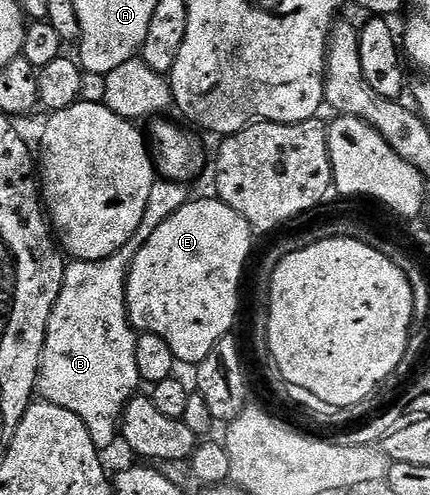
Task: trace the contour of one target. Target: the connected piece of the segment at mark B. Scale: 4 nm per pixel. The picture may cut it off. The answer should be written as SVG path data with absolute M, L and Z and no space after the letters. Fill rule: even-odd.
M164 180L154 181L153 187L151 188L151 196L147 196L147 208L143 212L143 221L139 223L139 228L135 232L135 236L131 236L131 240L127 240L127 244L124 246L123 249L121 249L119 252L115 252L111 256L107 256L103 260L95 260L94 262L79 262L73 260L70 261L65 267L65 275L63 276L63 284L61 285L61 291L59 292L59 296L55 300L55 308L51 312L51 320L47 324L47 336L45 337L45 347L43 348L43 352L41 353L41 367L39 368L39 372L37 373L36 393L40 395L40 397L44 399L44 401L50 402L51 404L57 404L59 408L67 408L67 412L75 412L75 416L79 416L79 420L83 420L83 424L87 428L87 432L91 432L91 440L97 445L98 451L101 452L105 452L105 449L107 449L113 441L118 441L119 423L121 420L121 415L125 412L125 403L131 401L132 398L134 398L134 396L138 393L137 386L140 387L142 385L141 377L139 376L139 367L135 365L135 344L137 343L137 334L135 333L133 326L129 322L129 307L125 304L125 284L129 280L129 270L133 266L133 261L135 260L137 252L143 248L143 244L147 244L147 240L151 240L151 236L155 232L155 228L159 228L159 224L163 224L163 220L169 219L170 216L175 216L175 212L179 212L179 208L183 208L183 204L187 201L190 201L191 193L189 194L189 190L187 187L189 186L179 182L170 182Z

